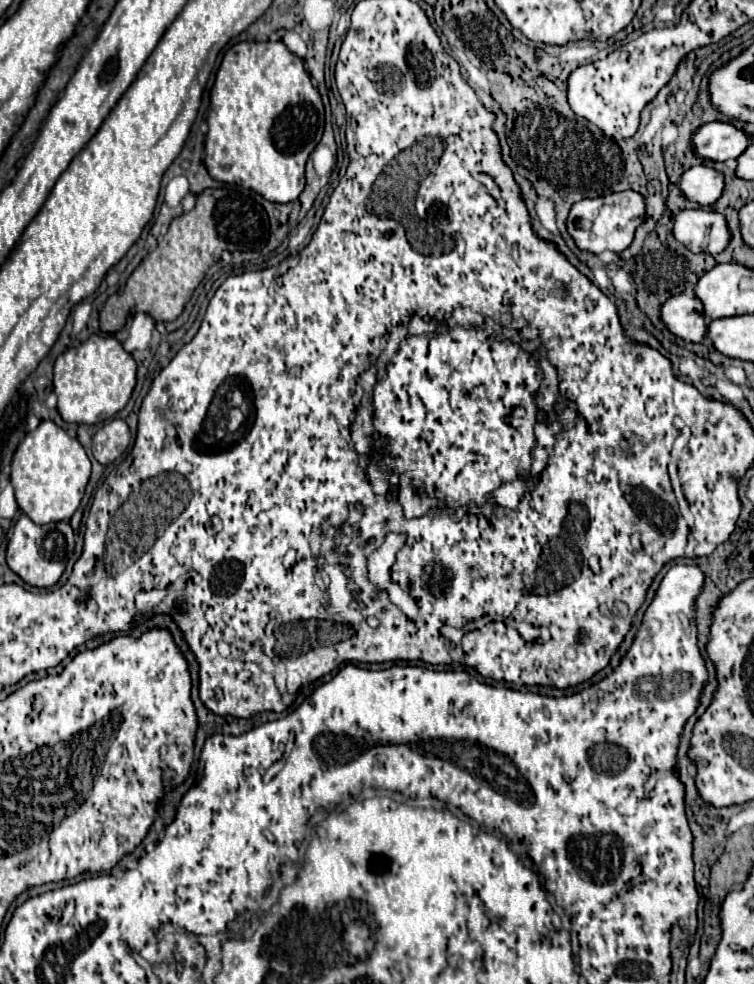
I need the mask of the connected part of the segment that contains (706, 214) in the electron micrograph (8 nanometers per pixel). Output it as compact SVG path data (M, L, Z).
M682 210L674 216L672 236L694 254L720 254L730 240L726 220L714 210Z

